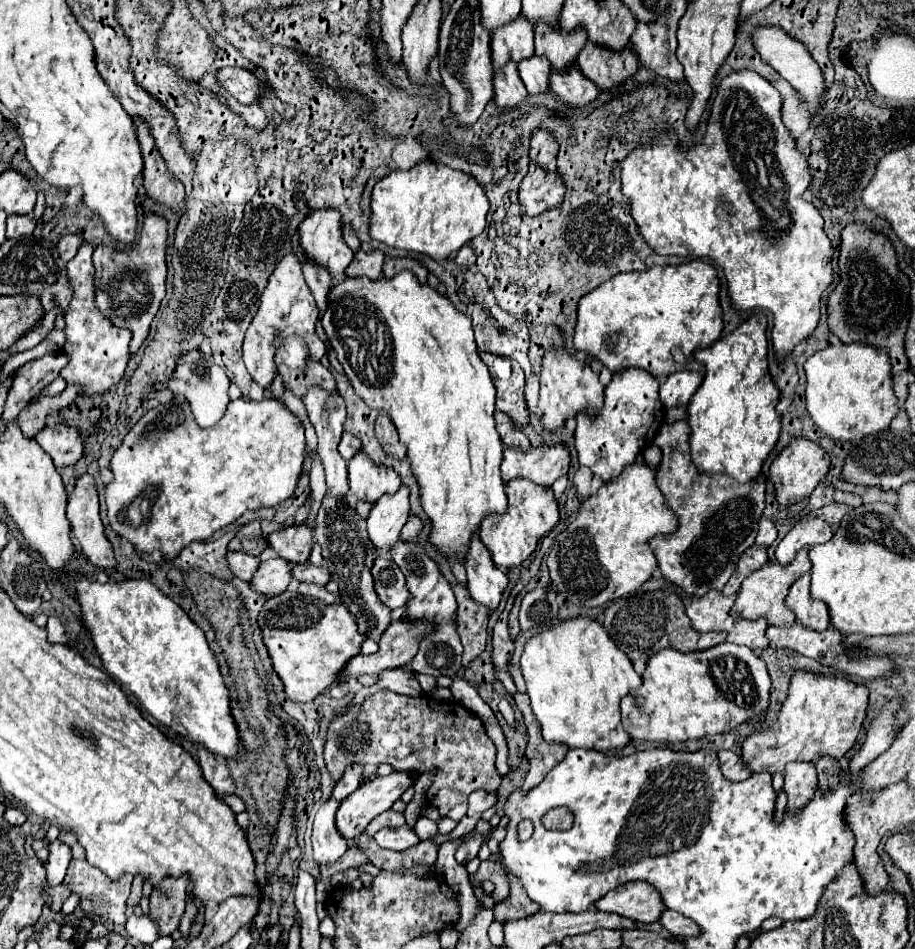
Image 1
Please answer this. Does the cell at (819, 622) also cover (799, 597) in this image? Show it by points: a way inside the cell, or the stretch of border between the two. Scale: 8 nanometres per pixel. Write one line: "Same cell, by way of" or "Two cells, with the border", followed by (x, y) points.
Same cell, by way of (807, 622)

